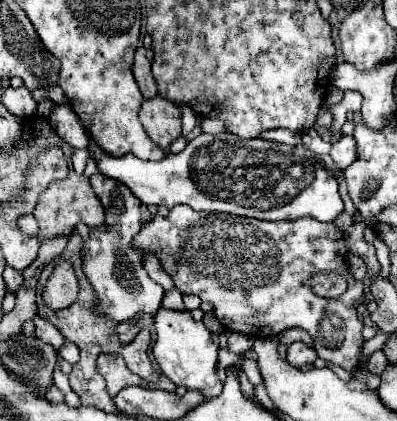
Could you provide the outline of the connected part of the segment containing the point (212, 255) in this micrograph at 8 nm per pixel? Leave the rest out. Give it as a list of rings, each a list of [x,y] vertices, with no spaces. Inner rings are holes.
[[[178,205],[178,227],[170,217],[156,215],[136,235],[136,245],[160,259],[180,293],[194,293],[212,303],[218,321],[226,329],[268,337],[298,327],[312,335],[314,351],[320,359],[348,373],[358,369],[364,323],[358,319],[356,309],[364,297],[364,285],[350,275],[348,265],[344,269],[348,249],[336,223],[320,223],[308,217],[270,223],[228,213],[200,215],[190,207]],[[320,271],[344,275],[348,281],[346,293],[336,299],[318,297],[308,281]]]

